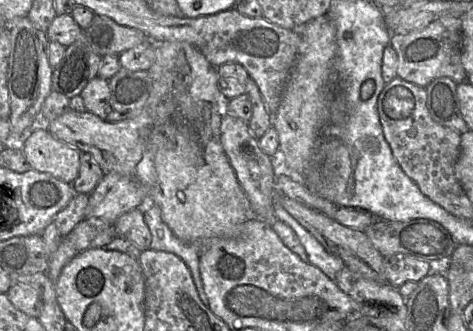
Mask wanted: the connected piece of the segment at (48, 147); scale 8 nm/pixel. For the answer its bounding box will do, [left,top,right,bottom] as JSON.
[21,126,82,184]

